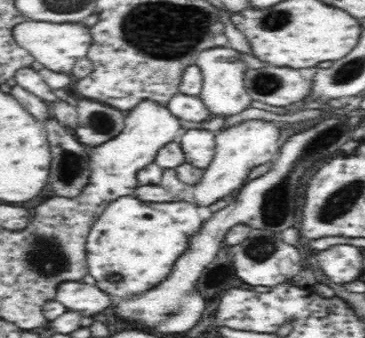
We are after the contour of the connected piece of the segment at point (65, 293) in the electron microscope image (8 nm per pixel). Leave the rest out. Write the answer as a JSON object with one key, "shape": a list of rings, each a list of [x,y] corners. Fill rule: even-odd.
{"shape":[[[82,280],[59,284],[55,298],[67,311],[80,313],[83,317],[100,314],[110,306],[112,299],[111,295],[96,285],[84,283]]]}

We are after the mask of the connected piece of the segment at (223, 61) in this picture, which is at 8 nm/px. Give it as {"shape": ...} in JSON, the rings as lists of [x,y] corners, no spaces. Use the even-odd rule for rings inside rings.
{"shape":[[[228,46],[208,48],[208,50],[200,52],[195,65],[200,68],[202,79],[198,95],[210,111],[210,119],[215,116],[234,116],[250,107],[251,96],[244,86],[244,70],[247,68],[247,64],[239,51]]]}

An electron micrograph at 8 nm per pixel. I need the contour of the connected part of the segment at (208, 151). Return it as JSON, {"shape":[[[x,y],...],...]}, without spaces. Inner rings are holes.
{"shape":[[[188,129],[179,142],[185,154],[185,162],[205,169],[215,153],[214,136],[215,133],[209,129]]]}

